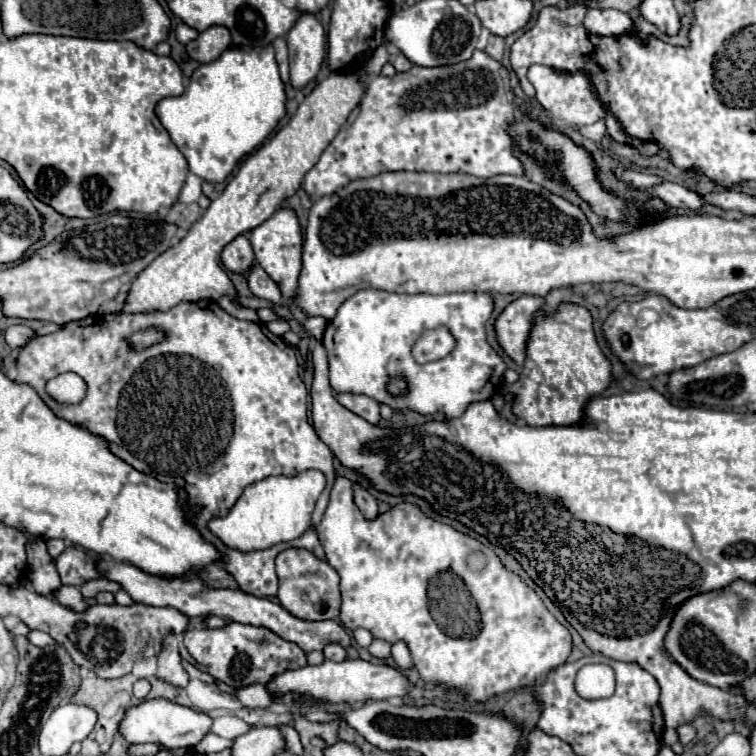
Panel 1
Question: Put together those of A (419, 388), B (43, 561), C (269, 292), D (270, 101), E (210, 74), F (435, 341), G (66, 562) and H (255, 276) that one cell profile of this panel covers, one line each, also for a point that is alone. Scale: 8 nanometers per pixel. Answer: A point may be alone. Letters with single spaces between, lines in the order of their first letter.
A
B
C H
D E
F
G

